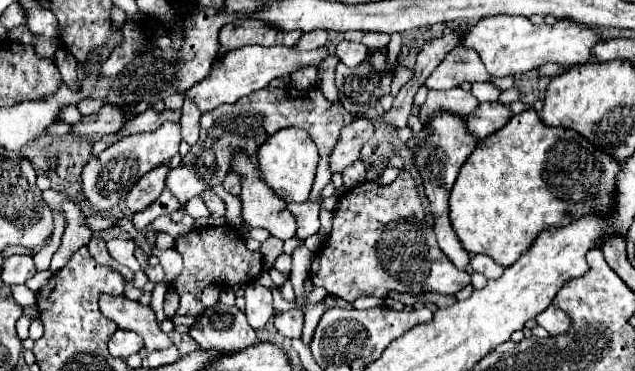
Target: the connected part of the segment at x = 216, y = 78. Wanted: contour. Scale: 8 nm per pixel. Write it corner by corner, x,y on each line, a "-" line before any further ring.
245,46
241,50
229,50
223,60
219,60
213,68
207,80
203,80
201,84
195,84
187,96
193,98
199,106
201,112
209,112
221,104
233,104
235,100
265,88
273,78
281,78
281,76
289,76
305,66
319,66
325,58
327,58
329,50
327,46
321,46
317,50
311,52
299,52
293,46
273,46
273,48
265,48
265,46

